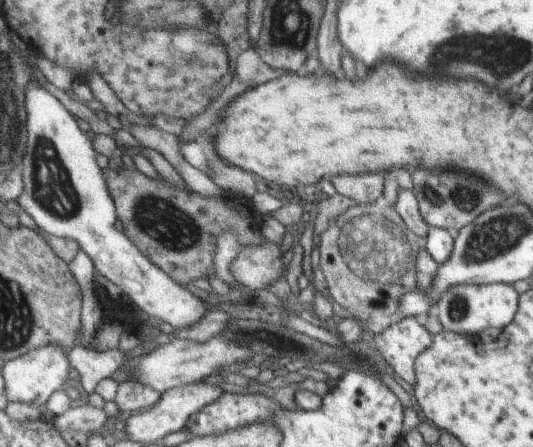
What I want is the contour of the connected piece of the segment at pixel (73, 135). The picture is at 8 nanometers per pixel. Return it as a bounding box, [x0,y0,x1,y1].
[17,82,212,328]

